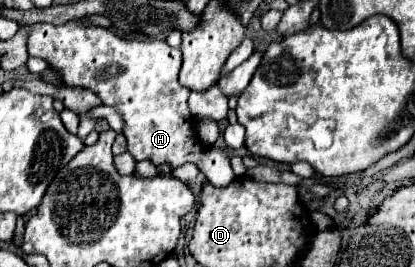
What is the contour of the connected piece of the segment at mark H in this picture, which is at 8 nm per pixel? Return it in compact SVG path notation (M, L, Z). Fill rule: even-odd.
M47 22L29 24L27 50L29 56L45 58L55 70L59 70L65 86L89 88L105 106L113 106L121 114L125 136L117 134L113 154L129 150L137 160L151 160L153 164L169 162L171 168L193 162L215 188L225 188L235 180L229 156L223 150L213 150L189 140L193 130L187 108L189 90L185 90L177 80L181 68L181 50L167 46L165 40L123 40L107 28L79 26L77 22L63 26L53 26ZM65 40L79 40L83 44L61 46Z

